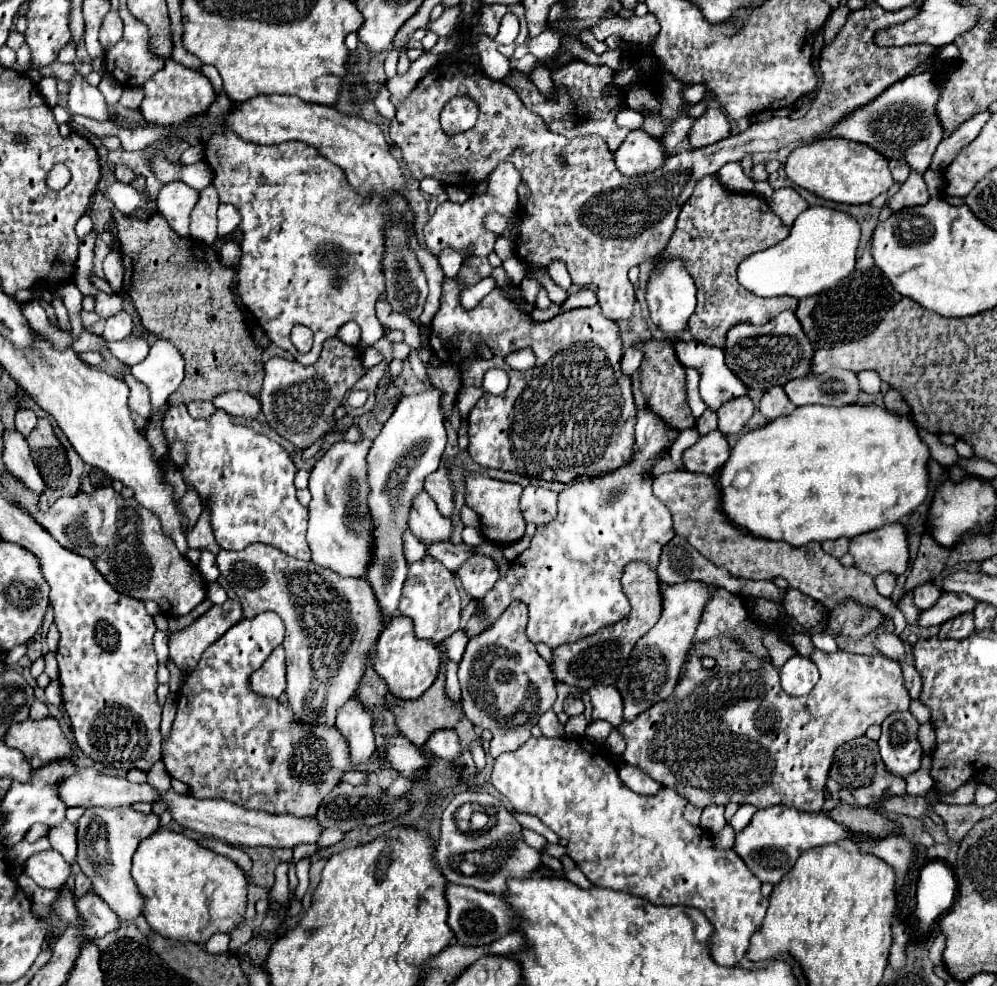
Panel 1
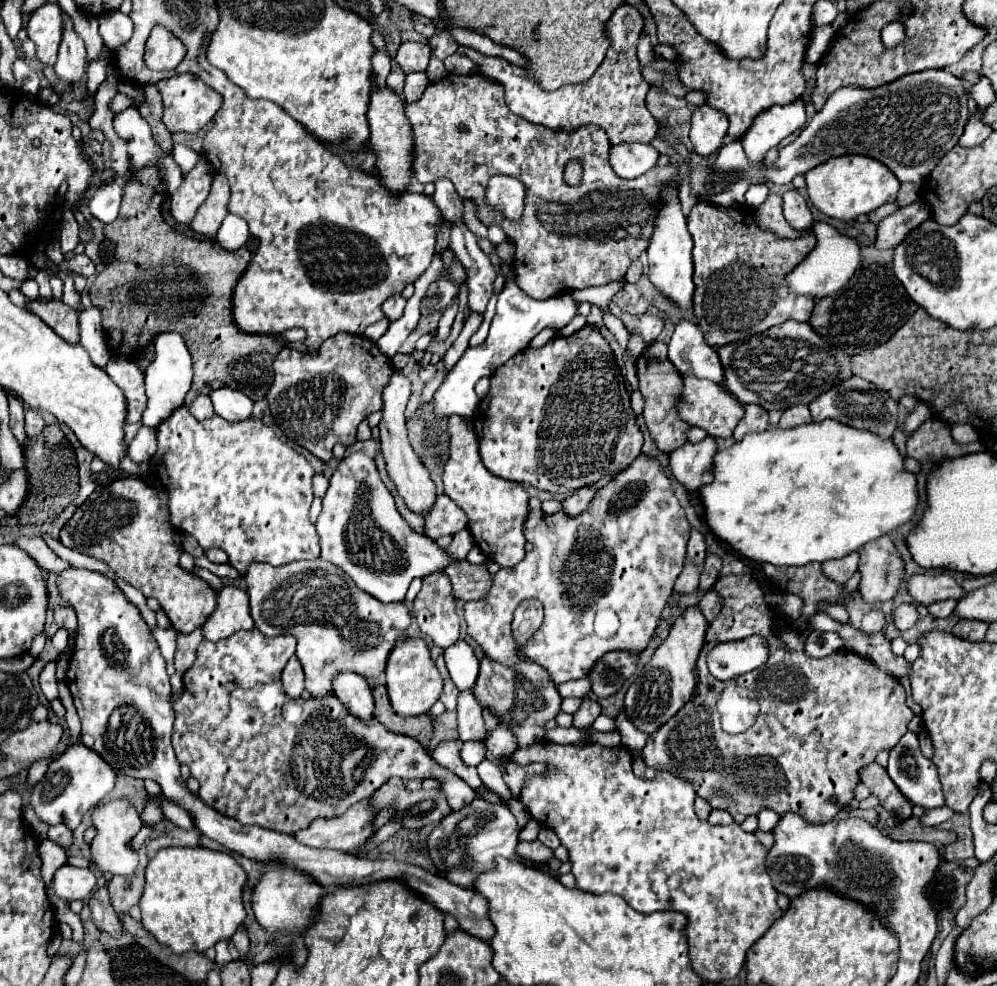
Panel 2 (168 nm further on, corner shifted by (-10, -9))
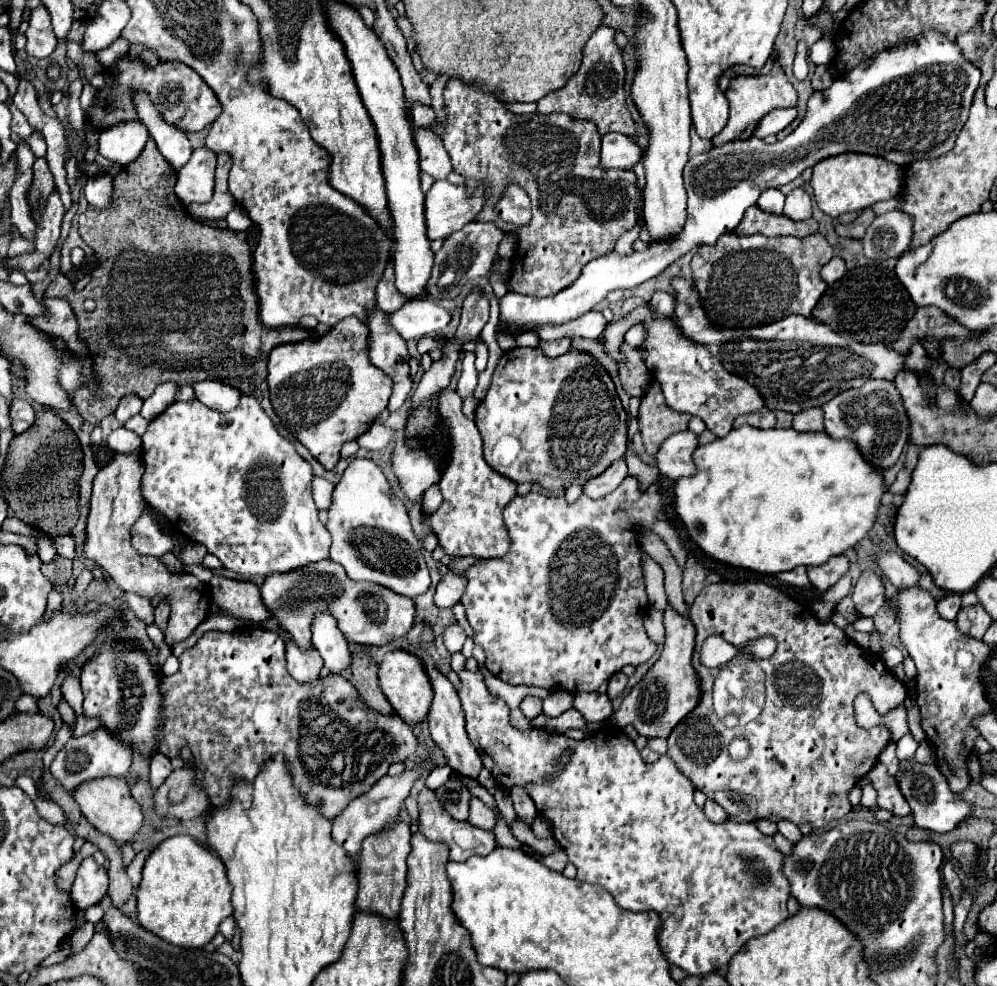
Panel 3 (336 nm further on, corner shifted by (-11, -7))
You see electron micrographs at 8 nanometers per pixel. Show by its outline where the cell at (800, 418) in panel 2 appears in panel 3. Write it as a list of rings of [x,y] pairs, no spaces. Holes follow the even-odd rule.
[[[809,409],[801,411],[793,419],[795,431],[825,431],[823,427],[823,411],[821,409]]]

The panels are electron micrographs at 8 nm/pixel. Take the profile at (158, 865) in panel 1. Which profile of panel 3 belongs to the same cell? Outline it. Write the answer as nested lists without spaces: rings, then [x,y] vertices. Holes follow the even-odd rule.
[[[175,835],[175,837],[161,841],[145,861],[143,879],[141,879],[141,885],[137,887],[137,919],[139,919],[141,927],[145,927],[147,931],[155,933],[157,937],[161,937],[163,941],[167,941],[171,945],[191,947],[191,949],[203,947],[215,937],[219,923],[225,917],[233,915],[231,891],[233,891],[233,887],[227,879],[223,861],[215,853],[211,853],[209,849],[199,845],[193,837]]]

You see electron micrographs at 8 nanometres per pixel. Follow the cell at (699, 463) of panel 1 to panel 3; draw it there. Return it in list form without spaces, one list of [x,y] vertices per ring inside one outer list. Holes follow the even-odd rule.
[[[679,431],[663,441],[655,461],[661,475],[669,479],[679,479],[695,473],[693,451],[697,449],[697,435],[693,431]]]

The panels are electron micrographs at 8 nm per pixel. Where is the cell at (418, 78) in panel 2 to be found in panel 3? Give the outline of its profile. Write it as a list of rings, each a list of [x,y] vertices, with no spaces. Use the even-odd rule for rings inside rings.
[[[413,103],[411,115],[413,115],[413,121],[419,123],[419,125],[423,125],[423,127],[429,127],[431,123],[435,123],[433,107],[427,107],[427,105],[421,105],[421,103]]]

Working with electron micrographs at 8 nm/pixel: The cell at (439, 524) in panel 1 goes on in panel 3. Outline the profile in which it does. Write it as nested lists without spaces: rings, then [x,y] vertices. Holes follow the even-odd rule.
[[[377,305],[367,311],[369,327],[369,359],[375,367],[383,369],[393,379],[393,395],[389,399],[389,411],[397,411],[407,395],[411,393],[409,377],[409,351],[405,339],[391,327],[389,315],[383,313]]]

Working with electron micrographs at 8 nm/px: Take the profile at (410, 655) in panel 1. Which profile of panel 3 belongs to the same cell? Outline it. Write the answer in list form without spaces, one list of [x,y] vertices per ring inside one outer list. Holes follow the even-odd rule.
[[[397,649],[385,655],[383,663],[379,665],[379,687],[383,689],[383,695],[387,697],[387,701],[391,703],[393,711],[407,723],[413,725],[417,721],[423,721],[427,717],[429,705],[431,705],[431,683],[427,679],[427,675],[423,675],[423,665],[419,663],[419,659],[415,659],[415,655],[407,655],[407,651]]]

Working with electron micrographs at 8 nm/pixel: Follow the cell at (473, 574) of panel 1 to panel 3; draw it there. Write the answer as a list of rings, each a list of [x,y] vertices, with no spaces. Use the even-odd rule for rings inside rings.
[[[449,571],[437,583],[433,601],[439,609],[451,609],[461,599],[463,591],[465,591],[465,575],[455,575],[453,571]]]

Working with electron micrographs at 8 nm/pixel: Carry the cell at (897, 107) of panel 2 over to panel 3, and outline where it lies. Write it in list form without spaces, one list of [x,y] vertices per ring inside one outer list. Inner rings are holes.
[[[923,31],[915,39],[899,41],[895,47],[889,51],[883,51],[867,61],[863,61],[859,67],[853,71],[841,75],[839,79],[833,81],[833,85],[825,91],[815,91],[809,101],[807,101],[807,113],[797,125],[793,133],[789,133],[783,141],[777,141],[775,145],[767,145],[763,139],[751,137],[747,141],[731,141],[725,143],[723,147],[713,147],[707,153],[701,153],[697,157],[691,157],[685,165],[685,189],[687,189],[687,219],[685,225],[677,235],[671,239],[659,241],[659,243],[649,243],[645,251],[635,251],[631,255],[603,255],[599,259],[593,259],[587,263],[581,271],[581,277],[567,289],[559,291],[557,295],[537,299],[537,297],[527,297],[509,291],[501,301],[499,301],[499,311],[501,311],[501,321],[509,329],[519,329],[529,323],[553,323],[561,325],[567,321],[573,321],[581,317],[583,313],[591,311],[599,301],[605,299],[605,295],[613,289],[631,289],[647,279],[659,275],[665,267],[669,267],[673,261],[689,253],[693,247],[701,245],[715,245],[715,241],[725,235],[727,231],[733,231],[741,219],[747,207],[755,205],[759,195],[765,189],[771,187],[781,187],[795,177],[801,175],[803,169],[813,167],[821,159],[841,155],[847,151],[855,153],[869,153],[883,157],[899,167],[907,167],[915,159],[933,159],[941,157],[947,153],[955,141],[959,131],[963,129],[967,117],[969,117],[969,105],[973,101],[973,93],[979,87],[981,79],[981,69],[977,63],[971,63],[963,57],[961,47],[957,41],[949,39],[943,35],[943,31]]]

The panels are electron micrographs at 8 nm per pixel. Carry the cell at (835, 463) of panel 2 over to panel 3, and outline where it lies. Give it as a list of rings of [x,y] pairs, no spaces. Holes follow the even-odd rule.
[[[743,425],[743,427],[731,429],[721,439],[701,443],[693,453],[693,463],[697,467],[695,475],[683,477],[683,479],[675,481],[675,485],[673,485],[675,515],[683,523],[689,539],[705,555],[713,557],[715,561],[721,561],[721,563],[731,565],[731,567],[749,569],[749,571],[755,571],[755,573],[761,573],[761,575],[777,575],[781,571],[795,569],[797,565],[805,565],[805,567],[821,565],[829,557],[841,555],[843,551],[851,549],[855,543],[859,543],[871,531],[871,527],[875,523],[875,513],[877,513],[877,507],[879,507],[879,499],[883,495],[883,475],[881,475],[881,471],[875,469],[871,463],[867,463],[863,459],[863,455],[855,447],[855,443],[851,443],[849,439],[835,441],[827,433],[799,433],[795,429],[777,429],[777,427],[775,429],[755,429],[751,425]]]

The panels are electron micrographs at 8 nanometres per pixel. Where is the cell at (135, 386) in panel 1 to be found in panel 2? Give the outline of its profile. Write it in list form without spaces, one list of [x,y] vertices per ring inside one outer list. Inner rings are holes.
[[[112,357],[106,373],[112,377],[116,385],[126,393],[128,399],[128,423],[142,423],[142,413],[146,409],[146,393],[144,393],[144,373],[132,357]]]

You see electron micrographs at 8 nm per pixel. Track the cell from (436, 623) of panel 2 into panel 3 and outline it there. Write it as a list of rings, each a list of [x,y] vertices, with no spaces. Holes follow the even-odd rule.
[[[451,623],[451,625],[445,629],[445,633],[443,633],[445,647],[447,647],[447,651],[451,651],[451,653],[461,651],[465,639],[467,639],[467,635],[465,635],[465,631],[463,631],[457,623]]]

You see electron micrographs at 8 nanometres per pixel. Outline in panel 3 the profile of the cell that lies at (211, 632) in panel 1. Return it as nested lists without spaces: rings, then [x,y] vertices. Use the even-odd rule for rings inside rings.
[[[213,577],[209,581],[209,589],[211,589],[213,601],[219,605],[219,609],[227,611],[233,617],[251,619],[257,623],[271,617],[259,595],[259,587],[251,581]]]

